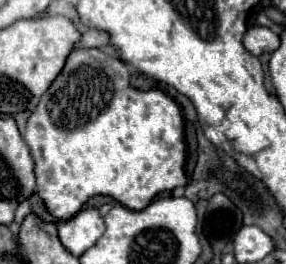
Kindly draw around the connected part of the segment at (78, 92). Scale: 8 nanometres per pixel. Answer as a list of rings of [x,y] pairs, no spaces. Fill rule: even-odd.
[[[74,48],[70,52],[70,56],[66,58],[66,64],[62,68],[62,72],[58,74],[58,78],[52,82],[52,86],[42,94],[38,106],[34,108],[32,116],[28,118],[26,124],[26,134],[24,140],[30,148],[30,154],[36,162],[36,178],[38,178],[38,196],[44,200],[46,210],[50,212],[52,218],[56,220],[70,220],[72,216],[76,216],[82,206],[88,202],[88,198],[92,196],[110,196],[114,200],[118,200],[122,206],[128,206],[132,210],[142,210],[146,208],[154,196],[158,196],[160,192],[172,192],[178,186],[186,186],[186,174],[184,174],[184,162],[186,162],[186,144],[184,144],[184,118],[182,118],[182,110],[178,106],[178,102],[174,98],[170,98],[164,90],[160,88],[150,88],[150,90],[136,90],[130,86],[128,82],[128,66],[112,56],[106,56],[104,52],[100,52],[98,48]]]

